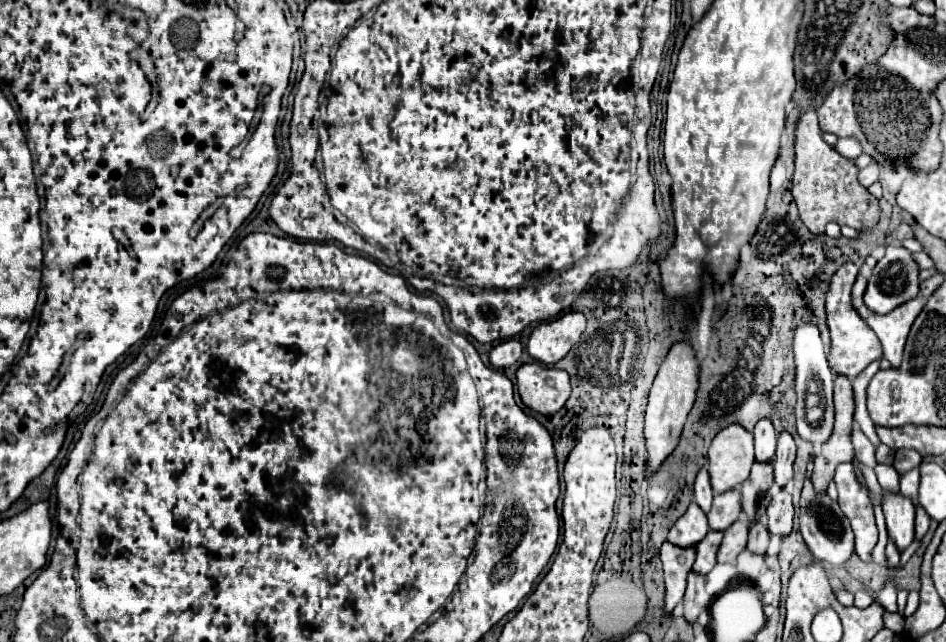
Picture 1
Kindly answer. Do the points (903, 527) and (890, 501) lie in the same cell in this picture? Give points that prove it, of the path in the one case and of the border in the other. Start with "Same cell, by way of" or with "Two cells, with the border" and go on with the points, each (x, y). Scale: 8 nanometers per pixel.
Same cell, by way of (898, 514)

